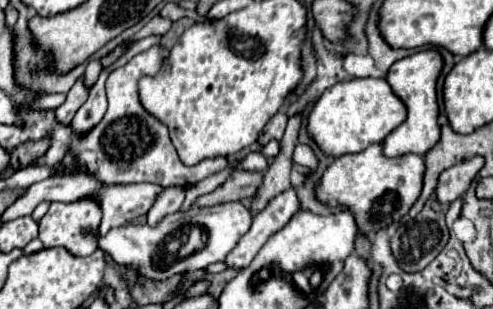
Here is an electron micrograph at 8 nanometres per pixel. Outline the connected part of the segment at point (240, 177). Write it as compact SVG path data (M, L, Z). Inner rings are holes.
M233 170L231 176L213 192L203 194L195 200L197 206L217 206L223 202L233 202L233 200L243 200L243 198L253 198L257 188L263 182L261 172L247 172L247 170Z

